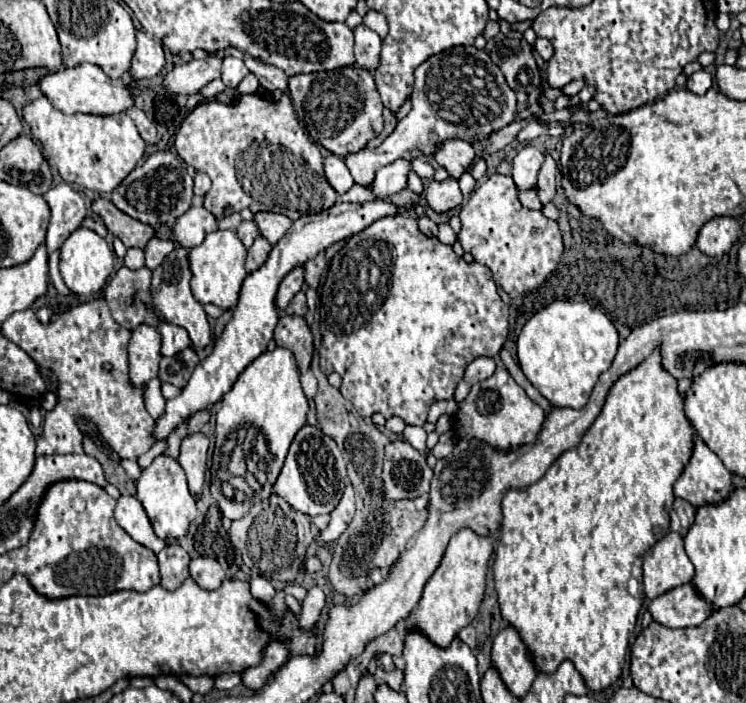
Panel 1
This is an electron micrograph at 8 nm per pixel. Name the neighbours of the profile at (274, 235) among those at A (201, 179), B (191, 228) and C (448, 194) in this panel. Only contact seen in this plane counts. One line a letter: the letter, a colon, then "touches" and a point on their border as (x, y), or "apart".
A: apart
B: apart
C: apart

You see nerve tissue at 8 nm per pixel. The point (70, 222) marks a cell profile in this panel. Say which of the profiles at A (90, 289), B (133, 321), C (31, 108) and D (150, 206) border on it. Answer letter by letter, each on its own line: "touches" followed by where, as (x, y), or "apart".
A: touches (68, 236)
B: apart
C: touches (68, 182)
D: apart

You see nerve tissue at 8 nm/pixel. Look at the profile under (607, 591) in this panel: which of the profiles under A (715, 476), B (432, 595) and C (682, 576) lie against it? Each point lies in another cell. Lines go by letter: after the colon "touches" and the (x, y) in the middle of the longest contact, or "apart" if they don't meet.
A: touches (683, 468)
B: touches (493, 549)
C: touches (648, 550)

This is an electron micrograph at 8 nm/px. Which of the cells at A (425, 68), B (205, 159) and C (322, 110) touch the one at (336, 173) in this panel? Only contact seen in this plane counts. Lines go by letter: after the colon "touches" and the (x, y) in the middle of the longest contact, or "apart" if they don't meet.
A: touches (349, 171)
B: touches (327, 180)
C: touches (338, 155)

